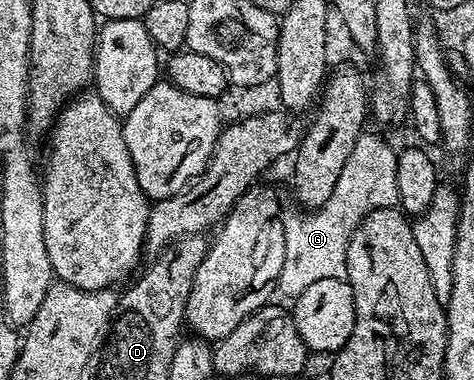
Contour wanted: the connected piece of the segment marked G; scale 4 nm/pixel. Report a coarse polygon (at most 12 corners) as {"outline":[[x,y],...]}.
{"outline":[[363,131],[328,203],[287,212],[277,292],[343,279],[354,226],[398,205],[398,153]]}

